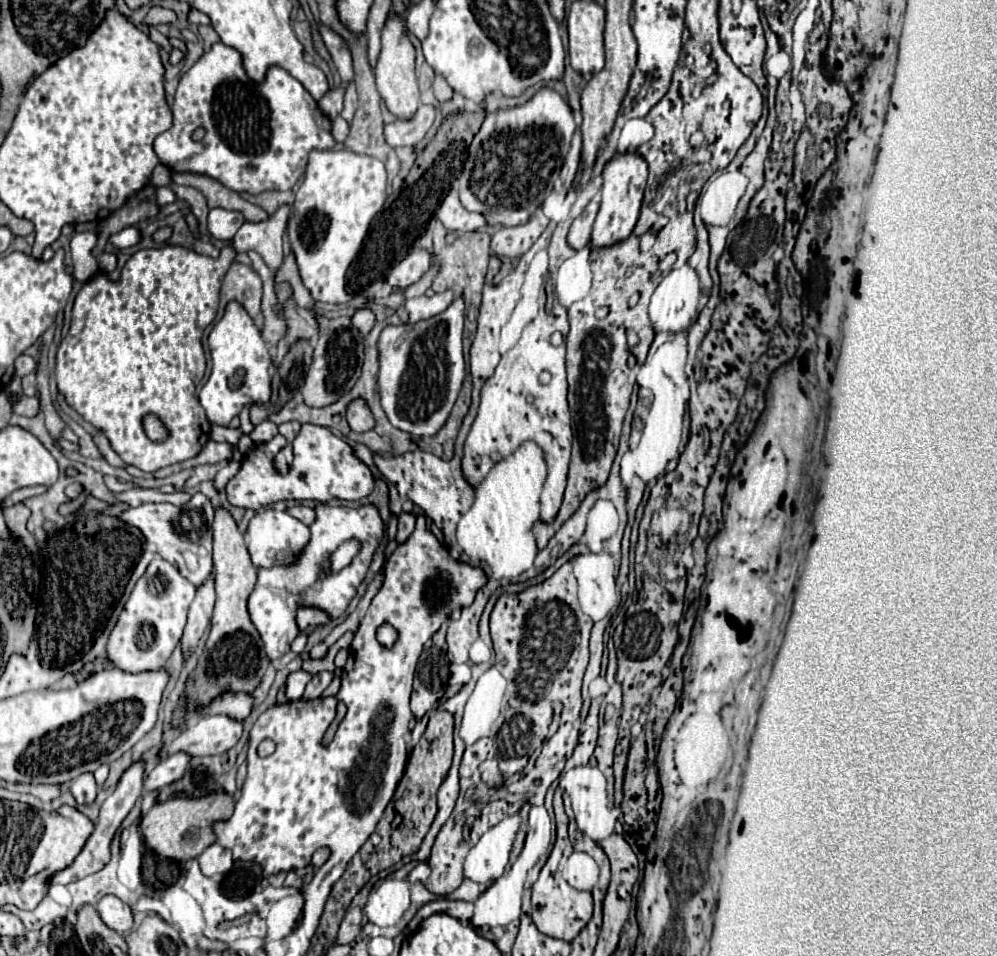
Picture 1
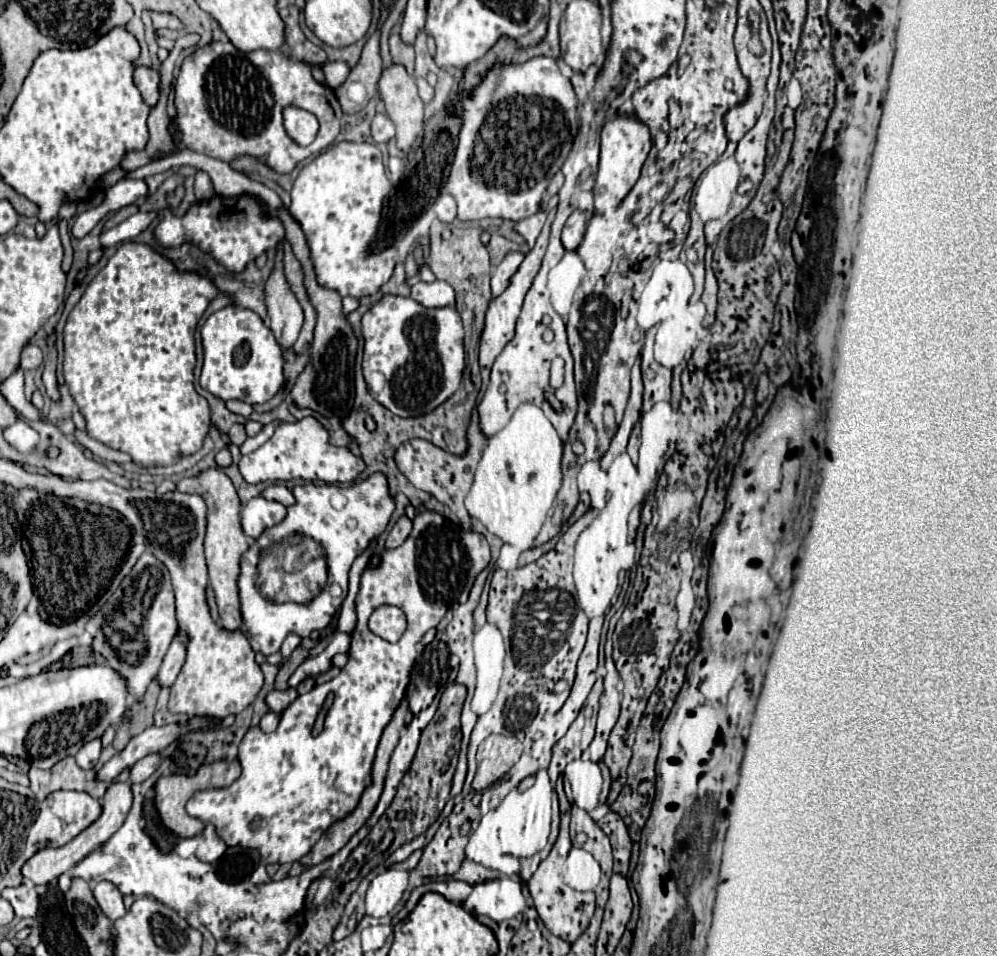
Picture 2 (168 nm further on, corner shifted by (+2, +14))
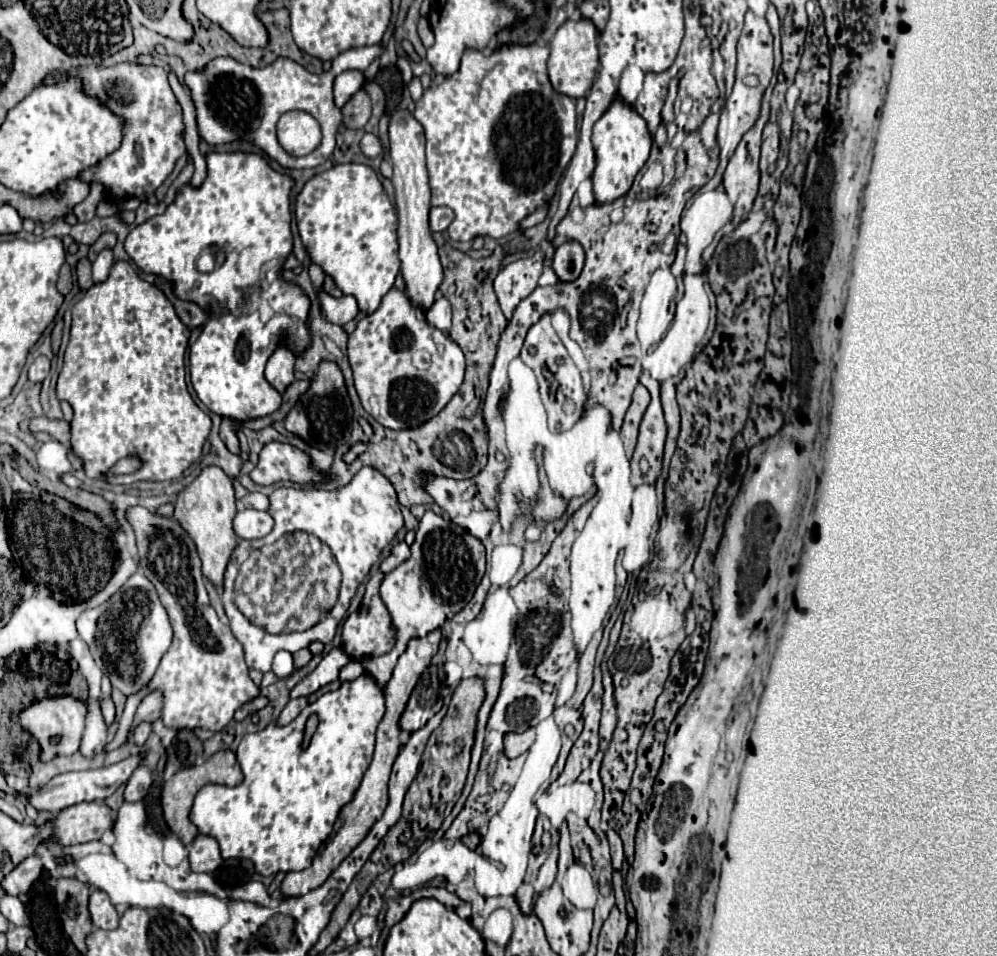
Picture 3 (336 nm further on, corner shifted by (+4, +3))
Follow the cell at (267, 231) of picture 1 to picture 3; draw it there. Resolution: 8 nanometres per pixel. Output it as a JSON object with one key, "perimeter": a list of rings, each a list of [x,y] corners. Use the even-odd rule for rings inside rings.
{"perimeter":[[[280,344],[270,356],[266,364],[266,380],[278,392],[284,392],[286,386],[294,382],[294,360],[294,352],[286,344]]]}

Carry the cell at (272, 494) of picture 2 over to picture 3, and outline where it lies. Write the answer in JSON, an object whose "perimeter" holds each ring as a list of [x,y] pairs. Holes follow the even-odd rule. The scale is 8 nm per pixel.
{"perimeter":[[[248,492],[242,498],[242,504],[244,504],[244,508],[254,508],[254,510],[268,510],[270,508],[270,500],[262,492]]]}

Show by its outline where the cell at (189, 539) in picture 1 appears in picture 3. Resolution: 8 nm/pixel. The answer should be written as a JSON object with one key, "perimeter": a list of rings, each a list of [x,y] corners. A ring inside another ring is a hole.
{"perimeter":[[[130,506],[126,510],[126,520],[132,524],[136,534],[140,566],[146,578],[156,586],[160,600],[168,610],[170,624],[174,628],[174,640],[168,652],[162,656],[162,662],[150,684],[142,692],[138,692],[138,696],[128,698],[118,724],[118,732],[114,736],[114,742],[108,744],[108,750],[118,748],[128,738],[140,700],[154,688],[160,688],[164,692],[164,726],[176,730],[204,728],[218,732],[232,720],[234,712],[242,704],[254,700],[260,694],[258,686],[248,676],[242,644],[234,638],[228,626],[220,624],[214,608],[210,606],[200,572],[196,544],[180,526],[180,522],[168,516],[160,516],[158,512],[150,512],[144,506]]]}

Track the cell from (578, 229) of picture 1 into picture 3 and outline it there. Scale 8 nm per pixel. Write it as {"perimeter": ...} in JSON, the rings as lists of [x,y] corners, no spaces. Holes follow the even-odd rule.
{"perimeter":[[[568,240],[556,248],[554,254],[554,272],[560,280],[576,280],[584,266],[584,248],[576,240]]]}

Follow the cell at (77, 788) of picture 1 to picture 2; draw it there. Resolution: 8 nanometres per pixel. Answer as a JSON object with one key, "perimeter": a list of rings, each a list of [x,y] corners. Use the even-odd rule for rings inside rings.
{"perimeter":[[[100,739],[84,743],[84,747],[80,749],[80,753],[76,755],[78,765],[80,765],[82,769],[92,769],[92,767],[96,765],[98,757],[100,757],[100,751],[102,751],[102,743],[100,743]]]}

